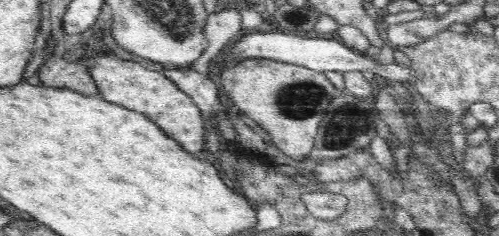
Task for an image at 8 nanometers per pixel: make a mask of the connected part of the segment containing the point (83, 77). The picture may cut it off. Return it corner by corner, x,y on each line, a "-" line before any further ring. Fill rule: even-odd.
65,47
55,48
49,60
38,68
38,75
45,87
69,89
83,95
97,95
98,85
88,71
88,64
63,59

